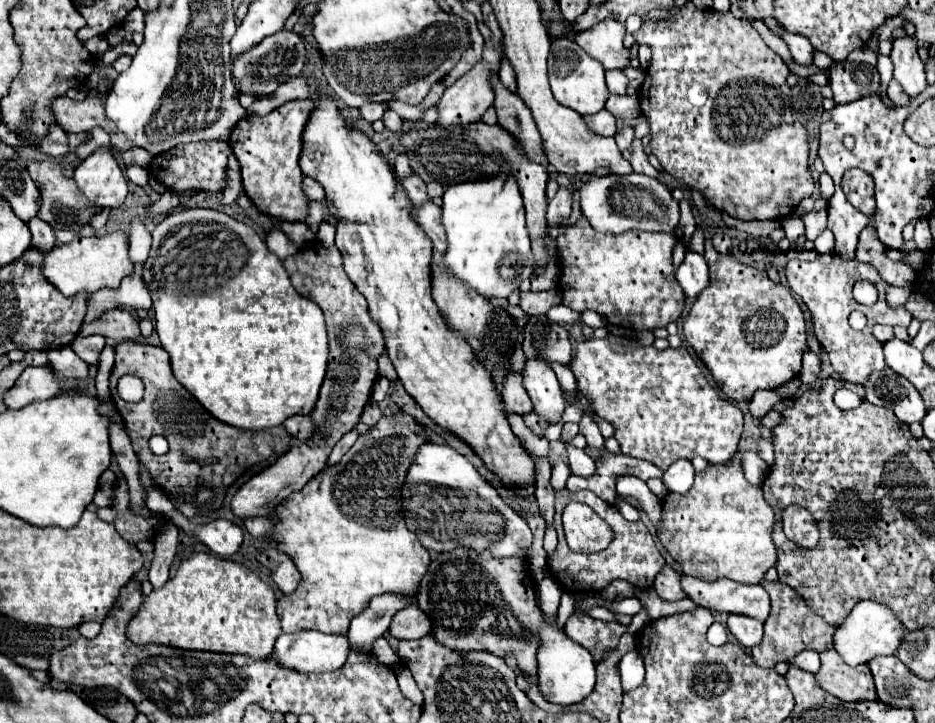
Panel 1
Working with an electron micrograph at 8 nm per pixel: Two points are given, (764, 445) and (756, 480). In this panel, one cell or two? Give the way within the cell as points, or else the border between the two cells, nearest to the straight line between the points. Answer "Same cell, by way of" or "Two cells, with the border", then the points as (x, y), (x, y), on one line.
Two cells, with the border (756, 451), (756, 453), (770, 467)

